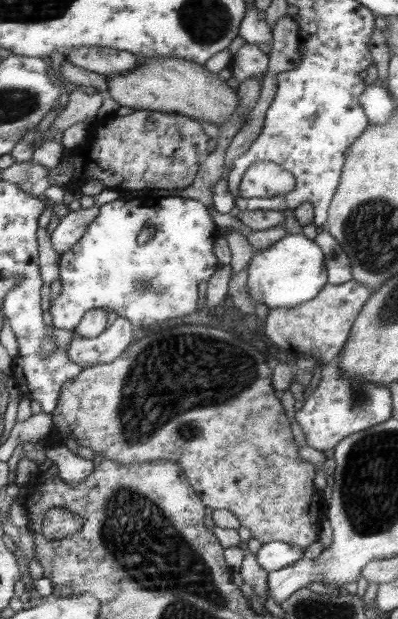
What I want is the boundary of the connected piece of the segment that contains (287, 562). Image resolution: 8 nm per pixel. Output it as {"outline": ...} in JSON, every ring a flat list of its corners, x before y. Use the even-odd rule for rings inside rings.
{"outline":[[269,542,262,544,256,557,265,571,277,571,299,562,304,551,296,545,285,542]]}

